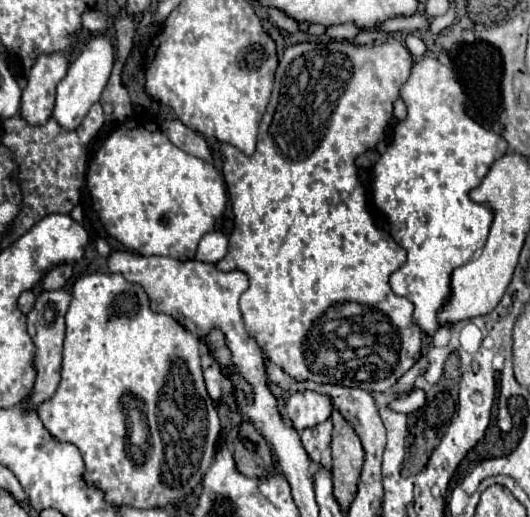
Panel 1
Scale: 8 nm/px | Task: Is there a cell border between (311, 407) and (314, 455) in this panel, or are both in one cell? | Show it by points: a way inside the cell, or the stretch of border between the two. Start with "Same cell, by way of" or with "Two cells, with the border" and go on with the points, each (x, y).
Two cells, with the border (299, 432), (304, 431), (308, 428), (317, 427), (319, 423), (324, 423), (325, 421), (327, 421), (327, 419), (330, 418)

